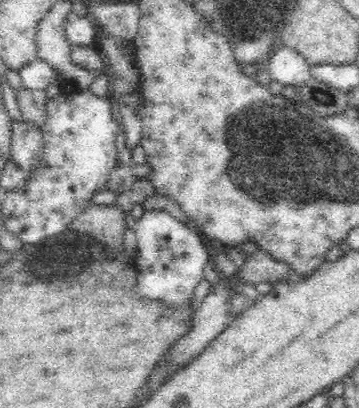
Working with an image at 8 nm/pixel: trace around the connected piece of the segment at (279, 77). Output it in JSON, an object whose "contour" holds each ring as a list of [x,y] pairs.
{"contour":[[[278,46],[270,56],[268,72],[274,86],[304,86],[314,80],[314,64],[286,46]]]}

